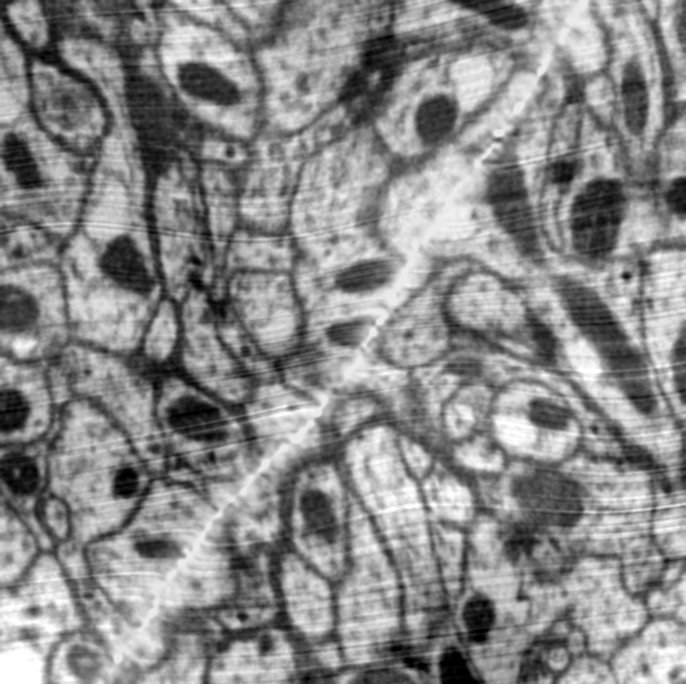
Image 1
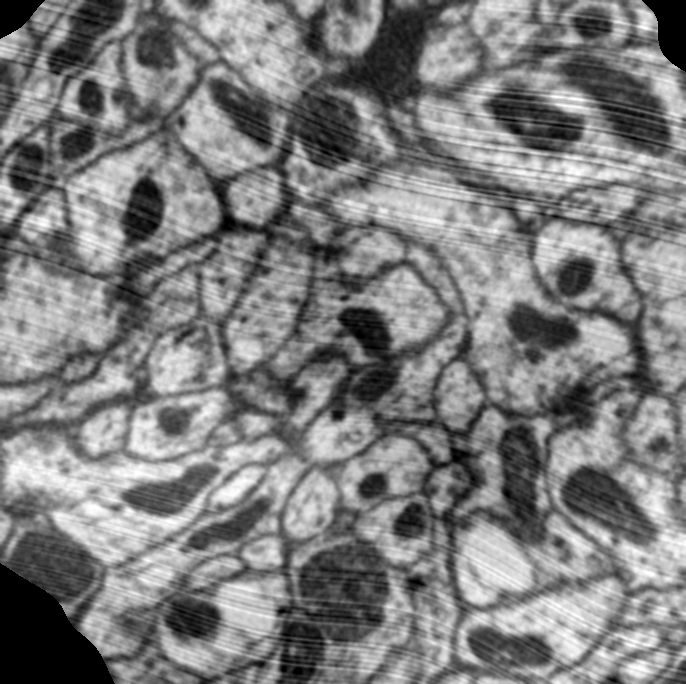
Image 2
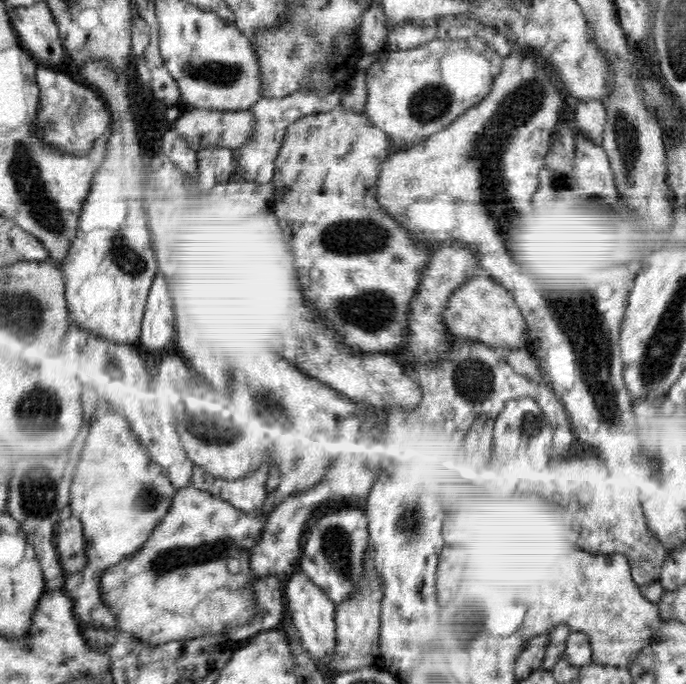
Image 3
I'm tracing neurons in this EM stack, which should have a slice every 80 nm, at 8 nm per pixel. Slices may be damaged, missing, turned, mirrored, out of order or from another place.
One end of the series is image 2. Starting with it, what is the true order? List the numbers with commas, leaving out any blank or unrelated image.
2, 1, 3

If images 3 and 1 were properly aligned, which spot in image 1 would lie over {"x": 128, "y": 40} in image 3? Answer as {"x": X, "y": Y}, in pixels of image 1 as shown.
{"x": 124, "y": 37}

